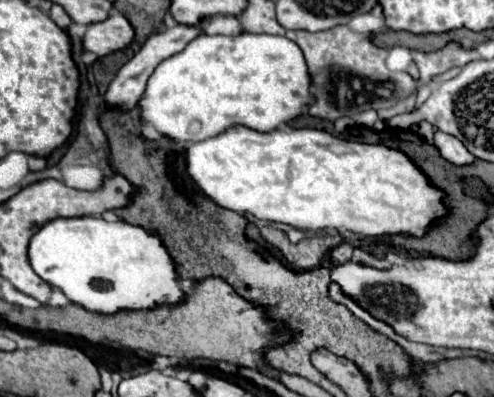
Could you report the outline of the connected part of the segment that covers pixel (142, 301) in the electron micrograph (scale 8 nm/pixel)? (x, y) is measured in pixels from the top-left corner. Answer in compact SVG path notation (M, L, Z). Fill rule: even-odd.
M94 215L48 221L30 239L28 261L42 281L96 313L152 309L162 303L182 303L186 297L178 289L176 265L160 237L126 221L108 223Z

